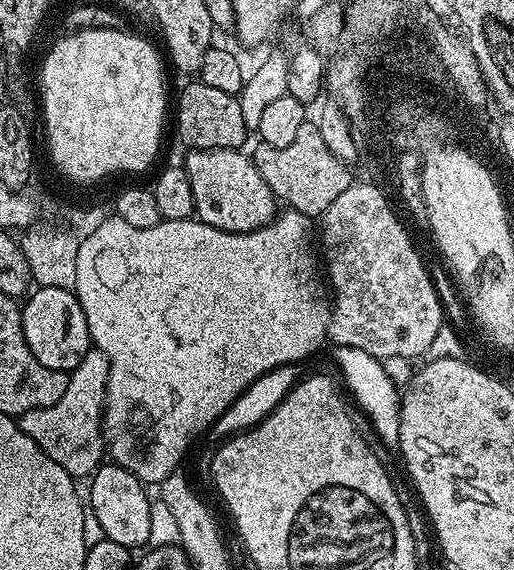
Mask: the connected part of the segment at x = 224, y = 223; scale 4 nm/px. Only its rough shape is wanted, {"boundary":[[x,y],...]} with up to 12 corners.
{"boundary":[[239,149],[188,150],[195,215],[222,231],[276,218]]}

